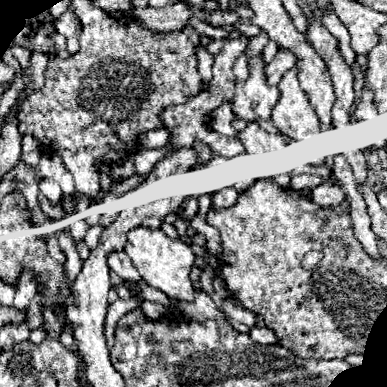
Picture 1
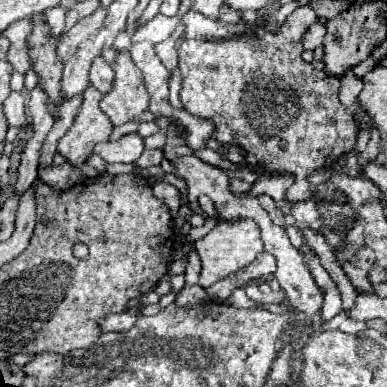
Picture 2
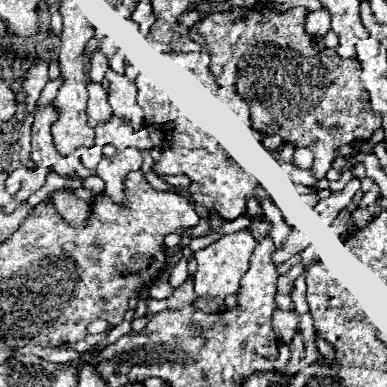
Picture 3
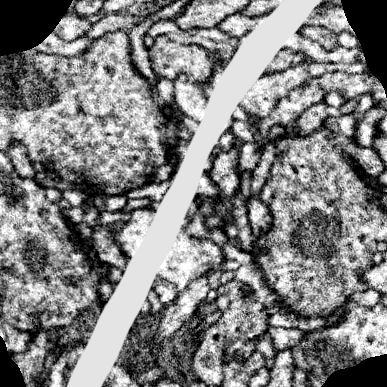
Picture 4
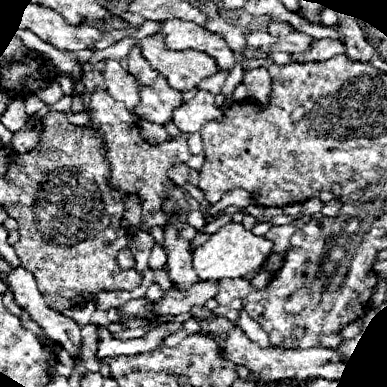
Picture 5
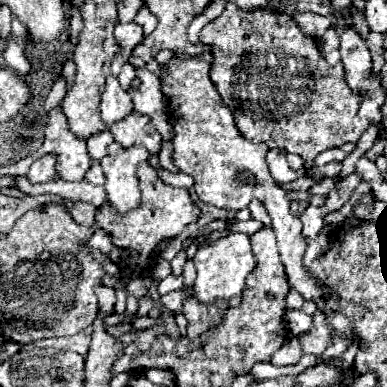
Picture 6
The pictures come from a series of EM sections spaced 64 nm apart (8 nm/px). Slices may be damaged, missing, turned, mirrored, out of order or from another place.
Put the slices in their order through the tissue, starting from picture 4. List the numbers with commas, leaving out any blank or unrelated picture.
4, 2, 1, 5, 3, 6

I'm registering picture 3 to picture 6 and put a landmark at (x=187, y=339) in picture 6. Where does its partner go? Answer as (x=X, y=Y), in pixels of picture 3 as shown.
(x=188, y=342)

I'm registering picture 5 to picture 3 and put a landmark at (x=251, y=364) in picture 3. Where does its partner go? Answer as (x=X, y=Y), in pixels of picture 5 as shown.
(x=304, y=329)

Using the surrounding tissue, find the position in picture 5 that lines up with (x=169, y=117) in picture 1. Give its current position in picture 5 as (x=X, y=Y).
(x=124, y=178)

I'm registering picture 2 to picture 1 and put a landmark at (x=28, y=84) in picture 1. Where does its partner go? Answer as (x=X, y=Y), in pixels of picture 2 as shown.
(x=355, y=95)

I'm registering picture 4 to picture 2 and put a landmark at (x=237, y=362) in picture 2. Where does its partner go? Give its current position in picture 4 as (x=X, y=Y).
(x=45, y=295)

